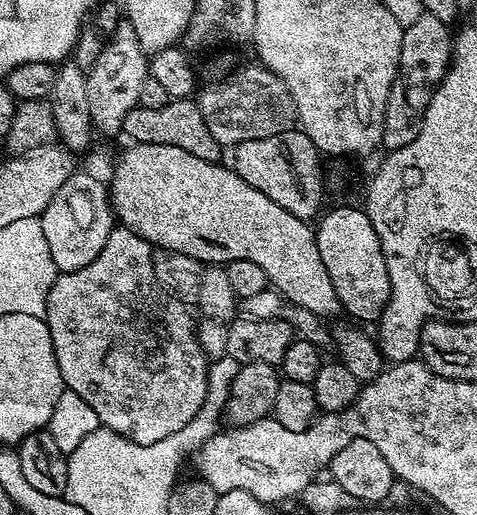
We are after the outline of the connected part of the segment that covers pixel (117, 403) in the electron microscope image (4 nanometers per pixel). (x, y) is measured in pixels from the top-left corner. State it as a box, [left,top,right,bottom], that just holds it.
[43,225,210,444]

